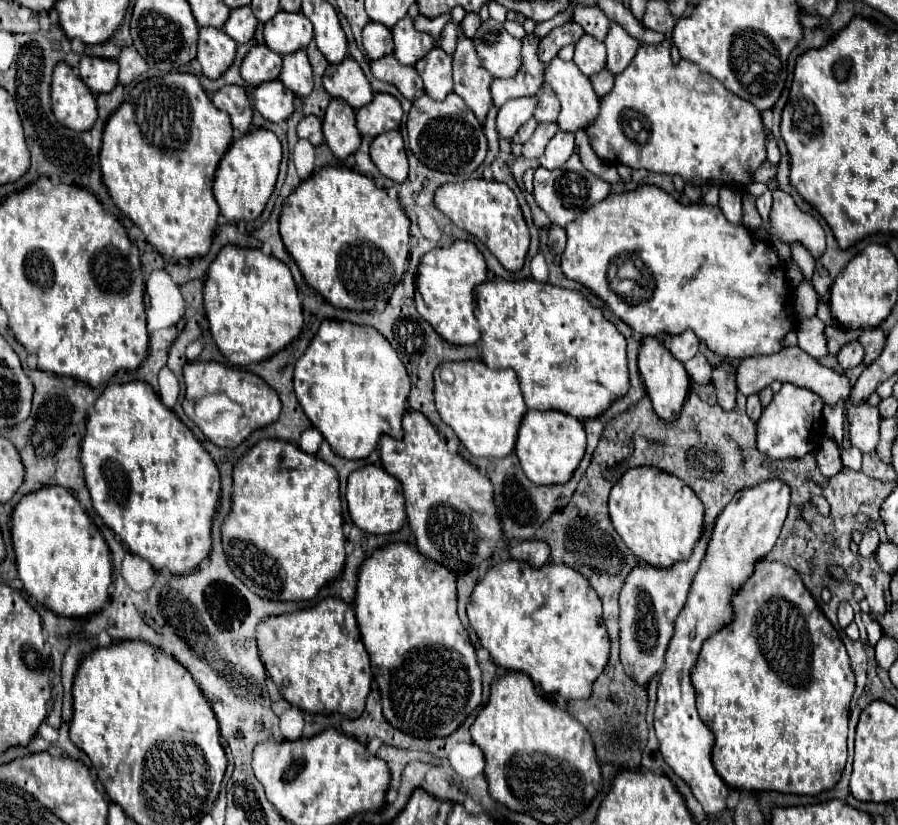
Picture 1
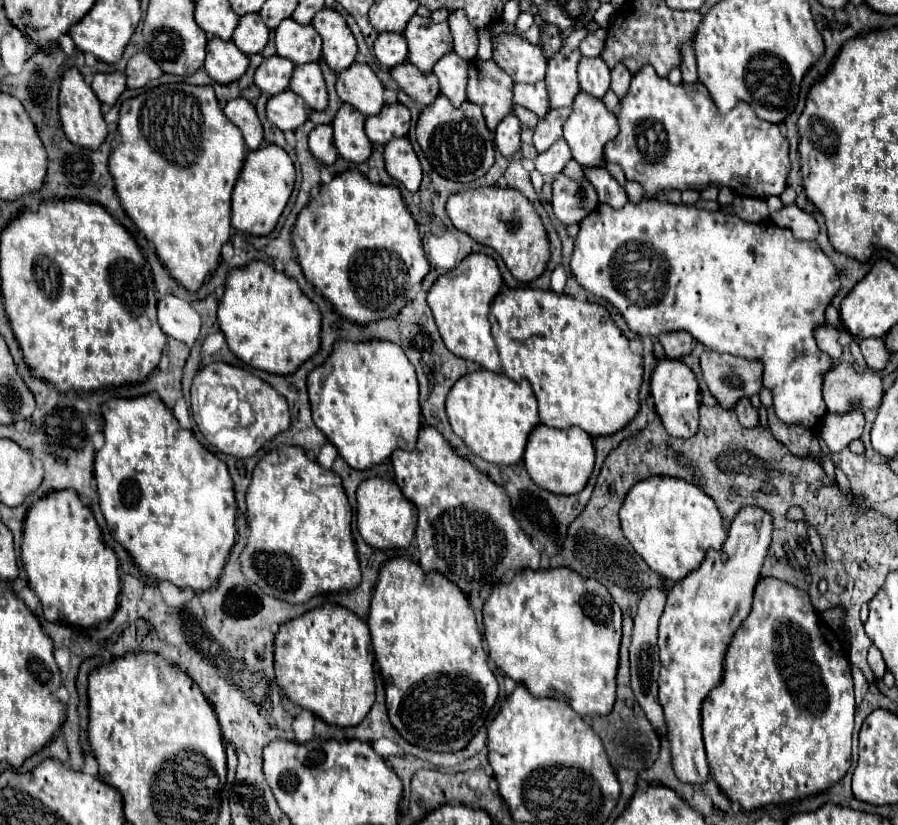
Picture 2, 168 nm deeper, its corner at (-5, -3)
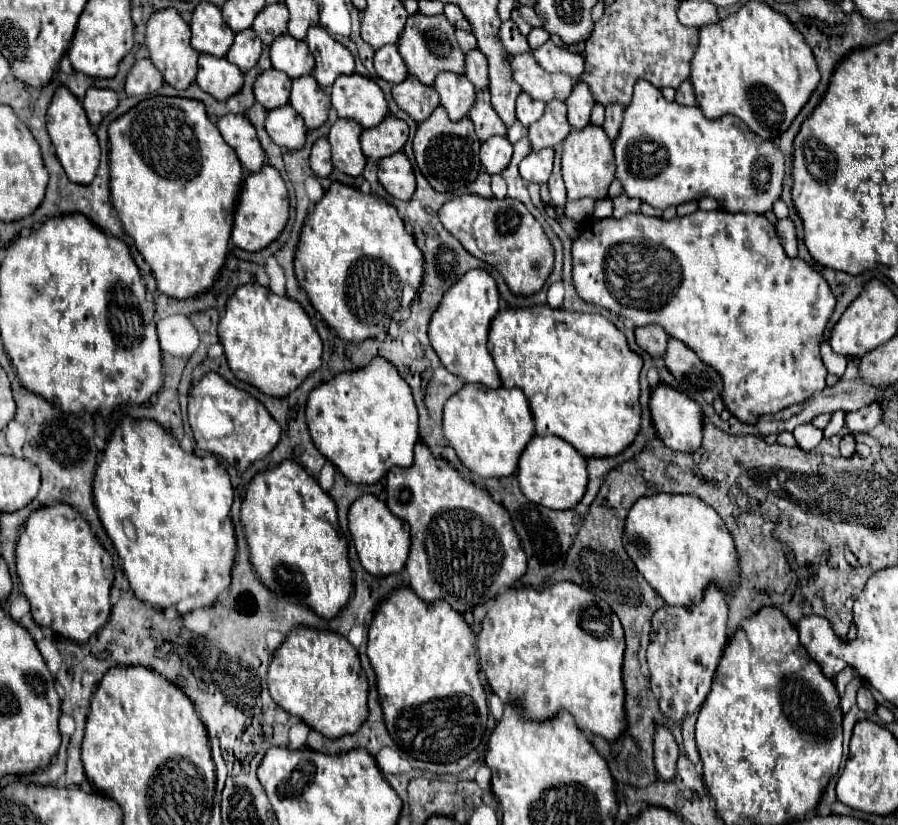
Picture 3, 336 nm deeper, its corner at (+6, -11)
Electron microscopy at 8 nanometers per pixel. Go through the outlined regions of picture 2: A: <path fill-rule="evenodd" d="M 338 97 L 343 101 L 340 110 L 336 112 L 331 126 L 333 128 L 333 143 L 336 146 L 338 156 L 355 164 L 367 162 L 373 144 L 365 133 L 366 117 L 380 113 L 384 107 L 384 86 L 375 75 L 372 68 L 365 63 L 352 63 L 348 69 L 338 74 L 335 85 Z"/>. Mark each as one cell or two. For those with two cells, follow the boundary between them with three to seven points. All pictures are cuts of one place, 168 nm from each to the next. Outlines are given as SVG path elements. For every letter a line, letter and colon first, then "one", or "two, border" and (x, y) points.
A: two, border (343, 104), (351, 104), (365, 117)

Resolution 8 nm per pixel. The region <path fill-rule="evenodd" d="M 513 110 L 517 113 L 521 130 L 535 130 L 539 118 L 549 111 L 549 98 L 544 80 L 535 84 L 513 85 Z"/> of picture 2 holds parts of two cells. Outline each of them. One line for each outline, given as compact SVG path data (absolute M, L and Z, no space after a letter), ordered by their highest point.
M544 80L535 84L513 85L513 106L525 107L536 113L538 118L544 117L549 111L549 98Z
M513 106L513 110L517 113L518 120L520 121L521 130L532 129L535 130L536 125L539 122L538 115L533 111L525 109L521 106Z

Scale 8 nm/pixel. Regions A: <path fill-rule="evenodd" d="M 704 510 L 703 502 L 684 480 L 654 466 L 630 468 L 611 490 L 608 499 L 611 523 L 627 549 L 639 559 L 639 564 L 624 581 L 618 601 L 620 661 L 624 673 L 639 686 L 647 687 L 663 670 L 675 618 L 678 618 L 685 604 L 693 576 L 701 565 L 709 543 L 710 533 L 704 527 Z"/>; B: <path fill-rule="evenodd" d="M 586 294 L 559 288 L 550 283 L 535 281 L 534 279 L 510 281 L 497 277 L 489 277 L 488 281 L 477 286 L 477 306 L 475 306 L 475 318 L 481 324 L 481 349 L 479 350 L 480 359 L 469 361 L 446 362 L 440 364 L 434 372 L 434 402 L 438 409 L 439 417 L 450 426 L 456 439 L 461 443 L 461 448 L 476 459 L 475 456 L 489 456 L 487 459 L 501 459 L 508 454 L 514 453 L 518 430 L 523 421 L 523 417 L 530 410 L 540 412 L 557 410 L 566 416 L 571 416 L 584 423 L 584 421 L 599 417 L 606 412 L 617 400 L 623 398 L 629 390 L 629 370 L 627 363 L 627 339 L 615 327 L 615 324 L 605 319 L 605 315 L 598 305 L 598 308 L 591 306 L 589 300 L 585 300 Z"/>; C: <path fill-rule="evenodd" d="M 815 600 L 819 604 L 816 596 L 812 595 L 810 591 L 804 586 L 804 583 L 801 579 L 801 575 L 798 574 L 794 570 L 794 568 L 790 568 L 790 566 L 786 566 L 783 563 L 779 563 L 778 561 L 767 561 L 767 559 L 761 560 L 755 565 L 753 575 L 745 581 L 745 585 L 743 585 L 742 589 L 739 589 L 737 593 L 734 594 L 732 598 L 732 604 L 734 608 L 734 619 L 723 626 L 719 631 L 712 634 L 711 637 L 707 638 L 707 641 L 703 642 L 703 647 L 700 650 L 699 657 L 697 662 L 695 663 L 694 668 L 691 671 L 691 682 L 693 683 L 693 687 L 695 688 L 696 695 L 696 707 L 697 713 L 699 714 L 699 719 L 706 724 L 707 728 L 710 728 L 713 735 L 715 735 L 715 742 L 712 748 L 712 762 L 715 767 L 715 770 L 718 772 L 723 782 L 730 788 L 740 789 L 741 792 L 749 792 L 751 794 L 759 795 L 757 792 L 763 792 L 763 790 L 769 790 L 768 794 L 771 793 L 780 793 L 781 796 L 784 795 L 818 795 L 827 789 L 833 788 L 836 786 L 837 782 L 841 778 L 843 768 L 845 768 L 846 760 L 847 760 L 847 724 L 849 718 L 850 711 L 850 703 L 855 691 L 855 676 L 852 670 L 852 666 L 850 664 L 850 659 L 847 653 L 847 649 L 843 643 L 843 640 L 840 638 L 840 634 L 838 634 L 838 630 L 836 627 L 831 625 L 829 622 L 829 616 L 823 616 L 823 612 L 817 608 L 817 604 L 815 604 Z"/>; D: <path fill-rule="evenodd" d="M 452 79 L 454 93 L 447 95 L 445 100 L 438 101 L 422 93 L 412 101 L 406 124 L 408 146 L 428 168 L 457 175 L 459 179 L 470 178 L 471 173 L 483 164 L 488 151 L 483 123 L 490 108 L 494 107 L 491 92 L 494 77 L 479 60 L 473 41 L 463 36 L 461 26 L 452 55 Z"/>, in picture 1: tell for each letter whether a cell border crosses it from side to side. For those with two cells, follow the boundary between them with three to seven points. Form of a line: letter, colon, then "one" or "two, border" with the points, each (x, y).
A: two, border (707, 531), (695, 543), (688, 558), (670, 567), (639, 562)
B: two, border (481, 358), (489, 367), (494, 369), (510, 368), (515, 373), (527, 409)
C: one
D: two, border (453, 93), (456, 93), (464, 101), (482, 124)

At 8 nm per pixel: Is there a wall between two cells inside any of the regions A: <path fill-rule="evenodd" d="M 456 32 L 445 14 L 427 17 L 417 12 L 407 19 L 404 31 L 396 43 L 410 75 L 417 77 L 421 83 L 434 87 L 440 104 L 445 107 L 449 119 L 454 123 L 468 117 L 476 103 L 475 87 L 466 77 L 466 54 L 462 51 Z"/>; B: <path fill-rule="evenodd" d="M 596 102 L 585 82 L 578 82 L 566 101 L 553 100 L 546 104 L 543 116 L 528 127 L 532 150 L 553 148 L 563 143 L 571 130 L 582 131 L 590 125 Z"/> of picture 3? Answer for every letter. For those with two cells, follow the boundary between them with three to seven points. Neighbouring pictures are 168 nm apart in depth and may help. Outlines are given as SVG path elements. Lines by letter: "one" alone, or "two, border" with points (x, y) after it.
A: two, border (465, 75), (442, 71), (434, 79), (432, 86)
B: two, border (564, 102), (566, 106), (566, 119), (571, 129)

